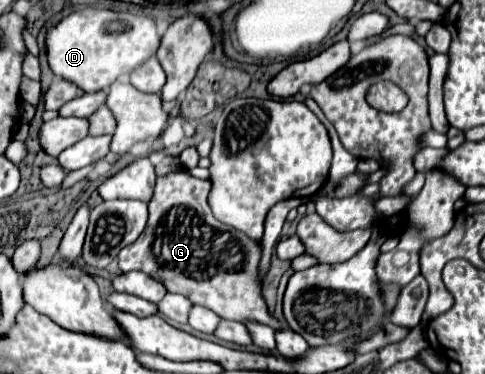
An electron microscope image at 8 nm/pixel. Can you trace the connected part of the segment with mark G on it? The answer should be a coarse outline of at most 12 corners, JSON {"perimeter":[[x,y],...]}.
{"perimeter":[[158,177],[118,255],[236,321],[266,309],[260,245],[214,219],[208,181]]}

